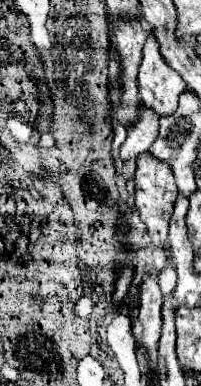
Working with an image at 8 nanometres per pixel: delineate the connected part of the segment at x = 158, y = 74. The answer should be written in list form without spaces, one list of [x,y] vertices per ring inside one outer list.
[[[153,33],[147,37],[147,43],[143,47],[143,61],[139,67],[139,99],[145,107],[153,109],[159,117],[167,117],[169,113],[173,113],[177,109],[177,99],[179,95],[185,91],[185,81],[179,77],[179,73],[175,73],[161,57],[159,53],[159,45],[153,37]]]

